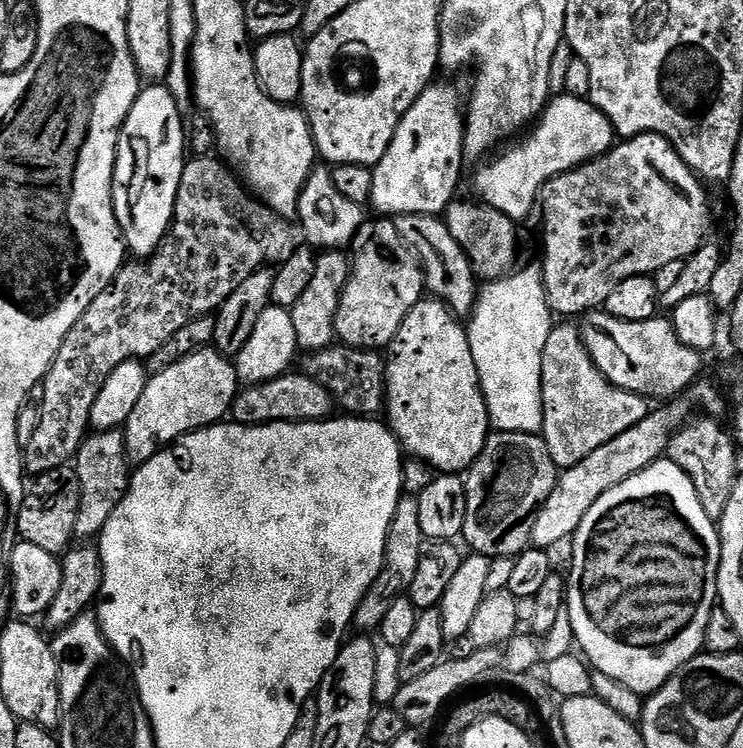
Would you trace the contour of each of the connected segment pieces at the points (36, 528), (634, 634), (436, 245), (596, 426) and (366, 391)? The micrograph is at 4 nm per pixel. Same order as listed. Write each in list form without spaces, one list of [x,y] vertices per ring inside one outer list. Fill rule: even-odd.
[[[65,466],[50,470],[35,477],[27,485],[22,506],[14,513],[14,527],[20,540],[34,542],[42,550],[60,556],[73,547],[76,531],[74,522],[78,518],[78,498],[80,483],[75,467]]]
[[[658,459],[646,470],[614,486],[614,490],[606,490],[606,494],[602,494],[602,498],[598,498],[598,502],[590,506],[586,518],[582,518],[582,526],[578,526],[570,547],[572,547],[572,569],[566,572],[566,611],[572,623],[575,643],[581,648],[579,651],[595,671],[610,674],[610,678],[622,682],[622,686],[630,686],[630,690],[651,694],[657,692],[683,664],[701,655],[706,622],[710,622],[712,609],[718,604],[716,579],[720,569],[720,530],[717,521],[709,518],[706,510],[702,510],[702,502],[698,502],[698,490],[694,490],[694,482],[690,482],[690,478],[686,478],[684,471],[674,466],[672,460]]]
[[[397,216],[394,223],[420,269],[425,289],[441,300],[457,318],[467,317],[476,305],[478,280],[464,251],[450,234],[447,223],[440,216]]]
[[[572,322],[557,323],[546,338],[546,350],[542,350],[542,407],[542,435],[560,470],[578,466],[598,446],[606,446],[630,426],[638,426],[650,411],[645,397],[616,388],[600,373],[582,342],[579,327]]]
[[[333,343],[331,348],[314,352],[303,357],[303,371],[317,380],[333,401],[345,408],[345,413],[356,418],[376,418],[385,411],[384,370],[386,360],[379,351],[367,348],[350,348],[346,344]],[[380,412],[380,413],[379,413]]]

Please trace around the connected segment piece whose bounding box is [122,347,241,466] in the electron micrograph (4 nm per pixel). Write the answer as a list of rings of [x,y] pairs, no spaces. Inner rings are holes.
[[[211,347],[174,362],[165,372],[149,375],[146,390],[122,429],[129,461],[136,466],[144,464],[186,433],[221,423],[231,413],[240,387],[235,363]]]

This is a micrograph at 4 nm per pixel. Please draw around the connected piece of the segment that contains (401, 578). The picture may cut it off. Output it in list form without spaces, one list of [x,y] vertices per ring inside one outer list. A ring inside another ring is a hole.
[[[407,494],[401,495],[398,506],[394,506],[394,518],[390,522],[388,541],[384,565],[374,578],[374,582],[366,590],[366,594],[358,602],[356,612],[352,615],[352,624],[360,634],[372,634],[379,629],[382,618],[390,611],[390,606],[399,596],[405,595],[410,582],[414,582],[414,573],[418,570],[418,562],[422,558],[426,541],[422,534],[422,526],[418,526],[418,502],[416,497]]]

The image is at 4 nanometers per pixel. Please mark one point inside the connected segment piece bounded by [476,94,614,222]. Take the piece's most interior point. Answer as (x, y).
(571, 131)

